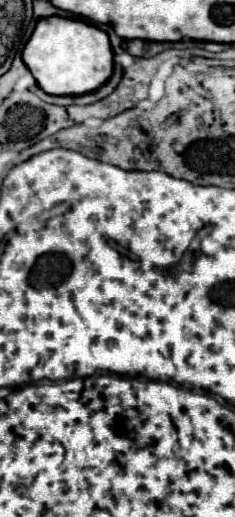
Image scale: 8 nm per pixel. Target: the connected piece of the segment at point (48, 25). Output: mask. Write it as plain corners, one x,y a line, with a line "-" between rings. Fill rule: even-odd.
45,17
23,49
23,61
49,95
85,95
99,89
113,73
113,51
105,31
79,19

